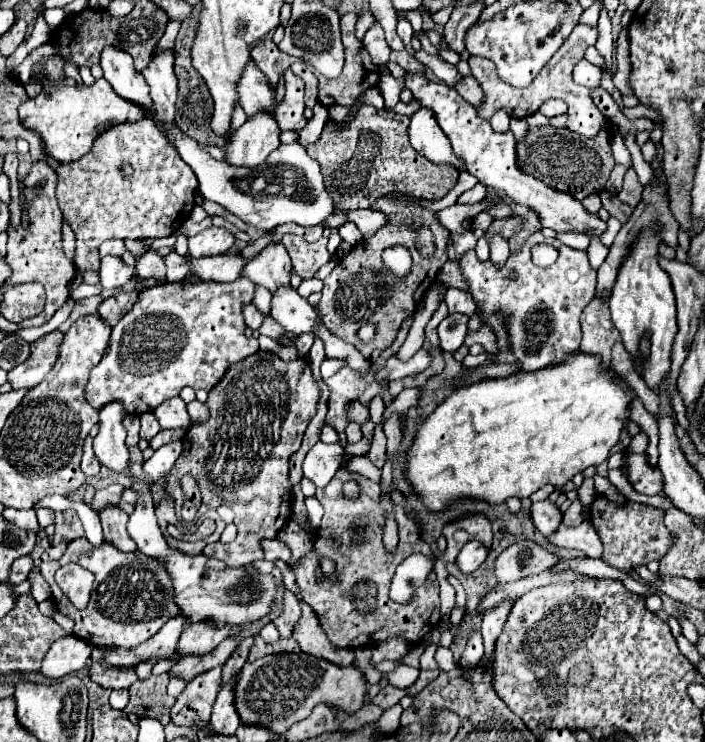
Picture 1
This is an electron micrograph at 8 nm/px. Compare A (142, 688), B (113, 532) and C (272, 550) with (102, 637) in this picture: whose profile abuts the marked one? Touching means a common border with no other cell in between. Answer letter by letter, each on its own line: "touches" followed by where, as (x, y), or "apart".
A: apart
B: touches (118, 548)
C: apart

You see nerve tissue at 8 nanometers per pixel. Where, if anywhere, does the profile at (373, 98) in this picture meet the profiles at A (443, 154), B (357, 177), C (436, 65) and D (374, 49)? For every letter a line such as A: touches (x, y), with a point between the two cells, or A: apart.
A: apart
B: touches (356, 113)
C: apart
D: apart

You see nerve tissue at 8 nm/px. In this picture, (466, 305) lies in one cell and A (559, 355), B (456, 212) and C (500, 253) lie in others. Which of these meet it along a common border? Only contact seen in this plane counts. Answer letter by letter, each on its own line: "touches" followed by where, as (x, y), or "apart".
A: touches (474, 300)
B: apart
C: apart

